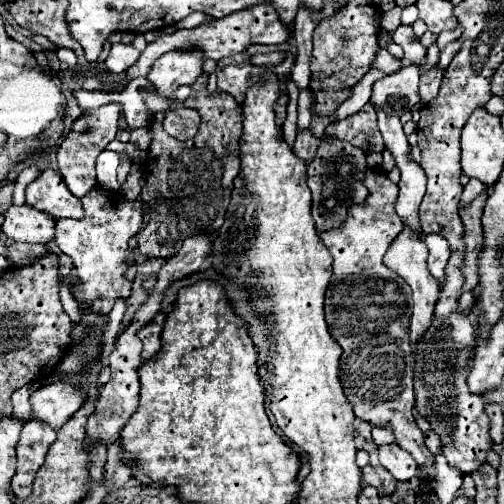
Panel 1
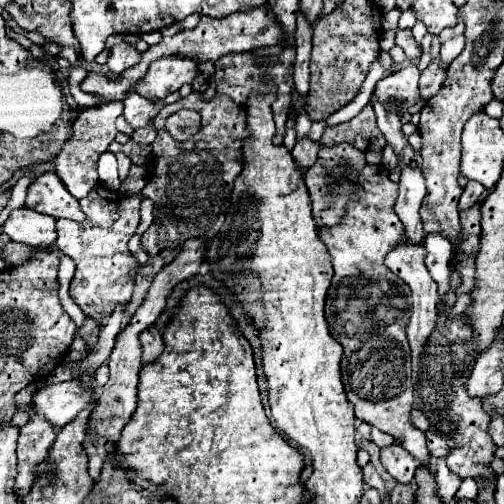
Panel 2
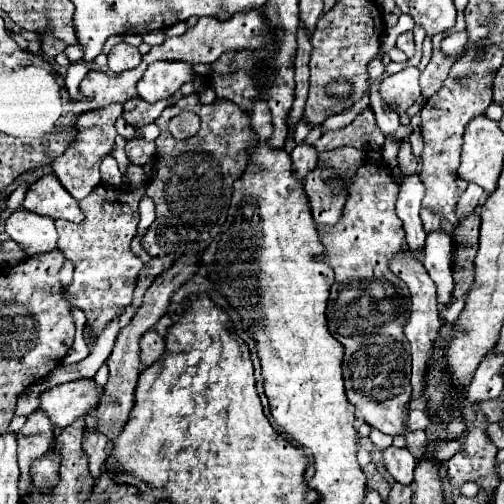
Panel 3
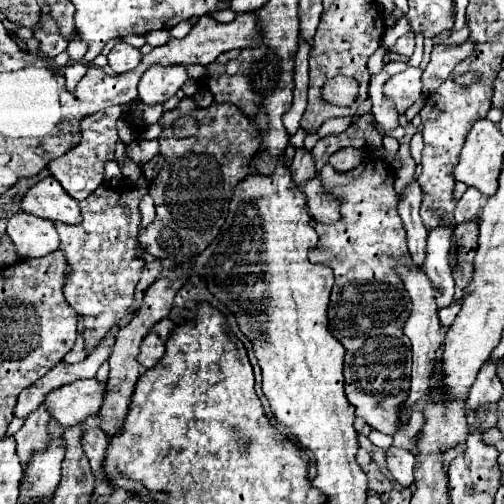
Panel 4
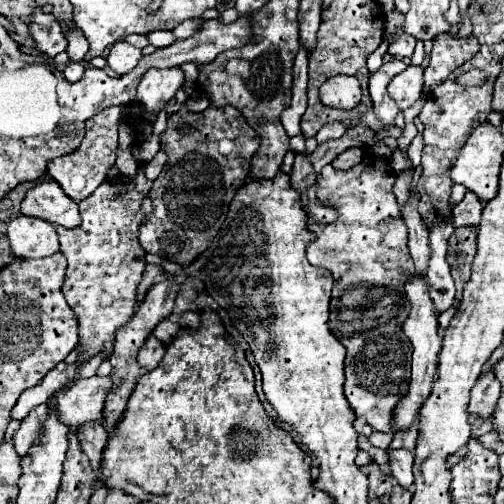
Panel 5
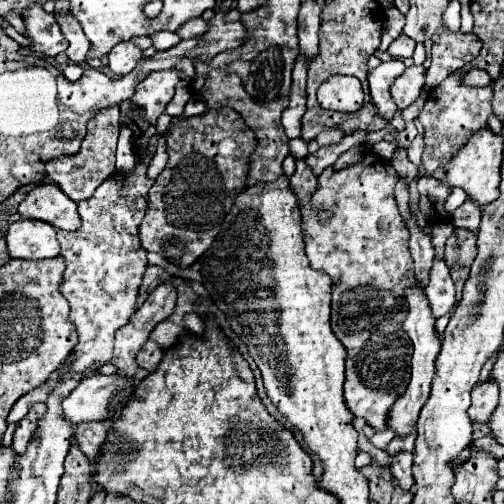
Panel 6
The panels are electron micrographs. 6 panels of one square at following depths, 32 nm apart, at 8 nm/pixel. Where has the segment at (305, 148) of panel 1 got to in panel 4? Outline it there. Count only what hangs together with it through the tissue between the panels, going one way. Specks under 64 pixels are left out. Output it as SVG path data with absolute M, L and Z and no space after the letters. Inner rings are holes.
M296 150L294 154L294 162L290 166L292 172L292 180L296 180L298 188L304 188L304 184L308 180L312 180L312 176L316 176L316 168L314 168L314 156L308 150Z

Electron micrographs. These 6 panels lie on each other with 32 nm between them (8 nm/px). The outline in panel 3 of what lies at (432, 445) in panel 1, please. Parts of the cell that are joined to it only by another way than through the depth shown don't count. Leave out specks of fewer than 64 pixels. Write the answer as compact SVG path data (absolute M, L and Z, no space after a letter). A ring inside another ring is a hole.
M452 440L450 442L436 442L434 446L430 446L436 456L440 461L448 461L457 452L461 451L463 444L461 441Z

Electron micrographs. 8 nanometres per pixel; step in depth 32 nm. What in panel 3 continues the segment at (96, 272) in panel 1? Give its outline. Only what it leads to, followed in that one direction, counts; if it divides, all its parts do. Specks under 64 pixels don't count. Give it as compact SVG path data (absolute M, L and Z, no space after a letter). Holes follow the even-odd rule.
M98 186L96 194L92 190L90 196L80 200L80 210L84 212L82 222L72 224L56 220L56 230L60 234L58 248L64 252L66 260L74 264L72 282L64 290L66 300L86 314L86 326L94 330L84 334L88 346L92 346L94 338L98 338L104 328L132 304L132 292L140 270L144 268L144 262L130 250L140 220L140 198L142 192L112 192L112 188ZM112 204L118 208L112 208Z

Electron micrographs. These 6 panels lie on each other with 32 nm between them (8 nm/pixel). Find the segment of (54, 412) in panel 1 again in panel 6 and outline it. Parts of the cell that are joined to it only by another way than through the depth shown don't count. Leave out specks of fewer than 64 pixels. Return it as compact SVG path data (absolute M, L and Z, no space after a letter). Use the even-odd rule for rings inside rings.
M94 374L90 378L84 378L78 384L78 388L74 388L72 394L62 400L64 416L72 424L88 420L108 420L112 416L110 410L112 398L124 392L126 396L124 402L128 402L134 396L136 386L140 384L142 378L144 374L136 374L136 378L124 378L116 374L114 376Z

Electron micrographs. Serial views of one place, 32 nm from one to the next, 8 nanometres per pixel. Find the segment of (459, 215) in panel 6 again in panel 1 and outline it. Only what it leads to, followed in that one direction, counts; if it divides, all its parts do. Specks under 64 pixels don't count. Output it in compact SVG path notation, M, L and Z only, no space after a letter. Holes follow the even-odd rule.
M470 180L466 186L464 186L464 192L462 192L462 200L460 200L460 206L464 208L464 206L468 206L480 192L484 192L486 188L484 188L484 184L480 182L480 180Z

